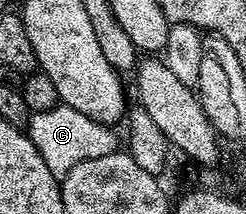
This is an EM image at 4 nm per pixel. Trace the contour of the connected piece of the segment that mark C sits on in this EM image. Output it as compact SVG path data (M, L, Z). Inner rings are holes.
M63 103L41 113L31 114L26 121L27 135L34 147L38 147L42 163L46 163L46 167L50 167L50 175L58 179L63 179L70 170L78 167L78 163L86 159L102 159L102 155L117 152L116 131L115 128L98 123L90 119L90 115L82 115L82 111L74 111L74 107Z

